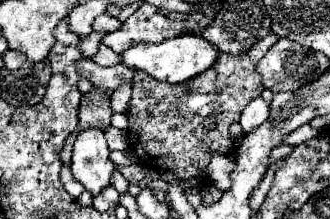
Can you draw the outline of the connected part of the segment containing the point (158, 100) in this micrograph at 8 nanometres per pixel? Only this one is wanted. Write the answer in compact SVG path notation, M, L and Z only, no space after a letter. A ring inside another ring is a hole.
M270 33L240 57L220 53L218 61L204 71L204 75L178 85L158 83L158 79L150 79L150 75L144 71L134 71L132 99L126 111L126 135L128 145L132 151L136 151L138 161L148 169L150 165L156 169L170 169L180 179L206 179L206 165L210 163L212 153L234 155L234 141L230 139L228 127L240 119L246 103L264 91L260 75L256 73L256 65L276 41L278 35ZM206 115L216 117L214 131L204 131L202 119Z

